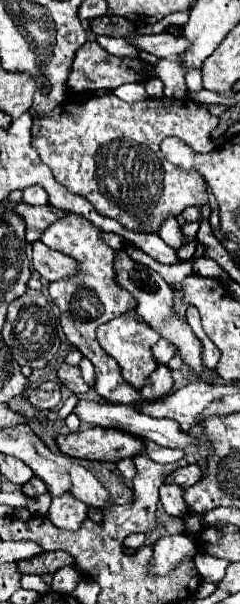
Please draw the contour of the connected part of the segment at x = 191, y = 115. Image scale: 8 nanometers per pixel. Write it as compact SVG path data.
M112 93L90 97L88 101L74 103L64 101L62 107L50 111L42 119L34 121L34 149L38 151L42 163L46 163L54 179L68 191L84 197L94 205L94 209L110 219L116 219L124 229L134 233L158 233L162 223L170 217L178 217L186 207L200 207L208 203L206 183L198 173L182 171L166 161L160 151L160 141L164 137L176 135L188 143L198 153L210 153L218 147L212 131L218 125L218 117L210 115L204 105L198 105L190 97L184 99L146 99L138 103L126 103Z

